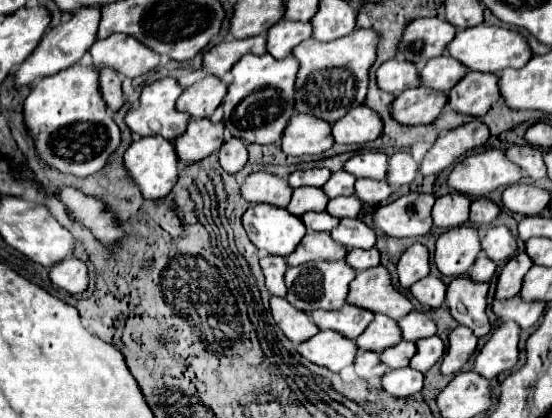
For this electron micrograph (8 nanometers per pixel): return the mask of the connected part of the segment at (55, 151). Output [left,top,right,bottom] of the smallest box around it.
[23,64,121,178]

